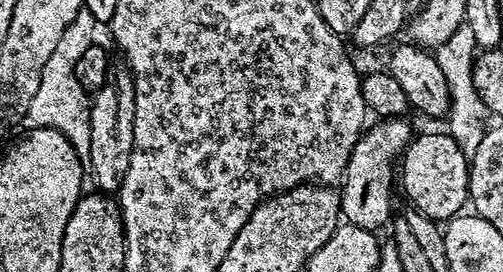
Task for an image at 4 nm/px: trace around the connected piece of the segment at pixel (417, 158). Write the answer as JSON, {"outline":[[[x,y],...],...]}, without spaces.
{"outline":[[[448,131],[425,132],[422,136],[414,135],[410,139],[399,164],[399,188],[405,191],[405,196],[410,205],[417,207],[427,216],[436,222],[448,222],[466,207],[469,200],[469,162],[470,157],[455,142]]]}

